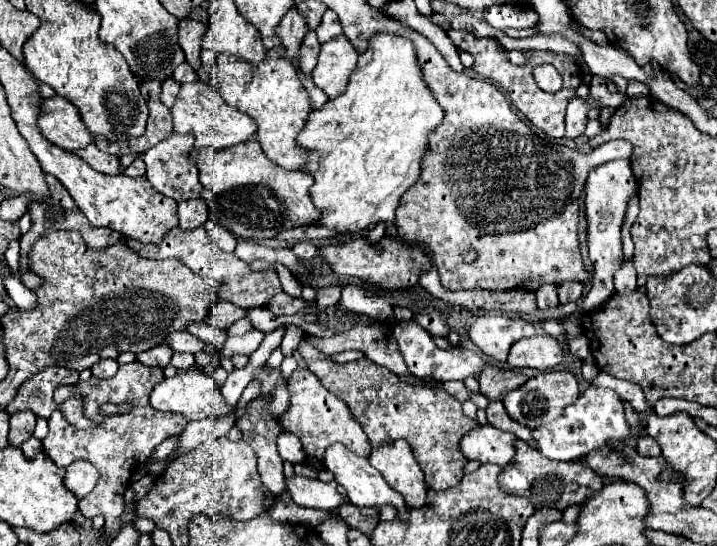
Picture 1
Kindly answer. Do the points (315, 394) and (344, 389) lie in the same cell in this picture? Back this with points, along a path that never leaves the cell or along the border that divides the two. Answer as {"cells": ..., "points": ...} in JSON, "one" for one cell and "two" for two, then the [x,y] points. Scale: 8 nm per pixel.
{"cells":"two","points":[[305,367],[309,368],[319,378],[322,386],[329,393],[336,395],[347,404],[352,418],[363,428],[371,442],[372,448]]}

